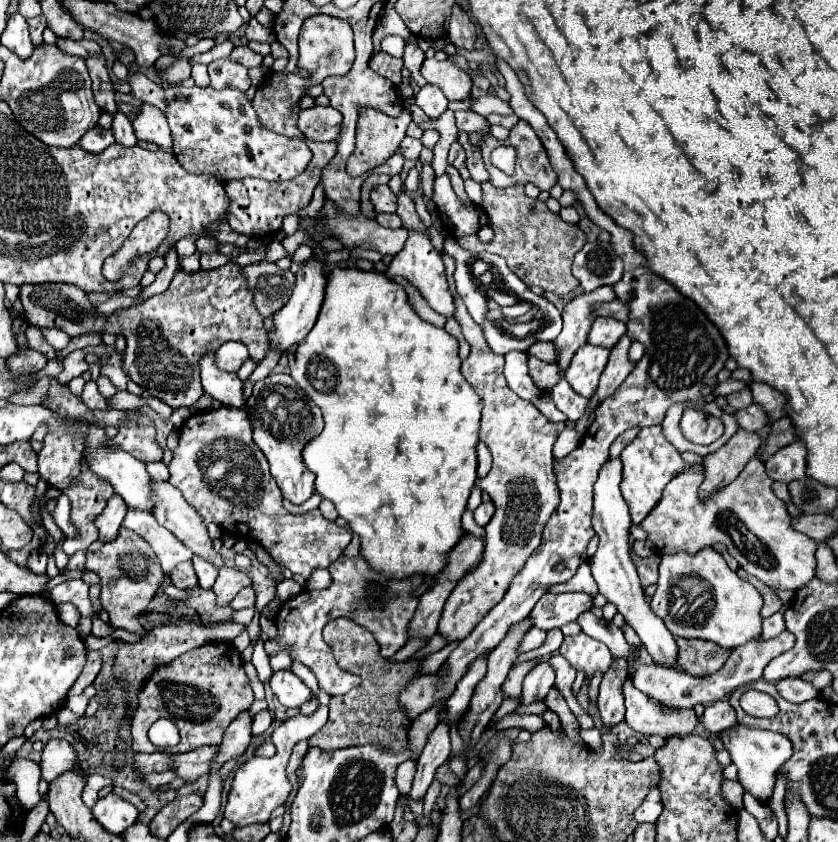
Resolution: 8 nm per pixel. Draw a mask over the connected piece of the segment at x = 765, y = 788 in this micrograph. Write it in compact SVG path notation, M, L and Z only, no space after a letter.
M737 724L727 734L723 734L723 744L729 750L733 764L737 766L737 778L739 778L741 786L757 800L769 802L773 796L777 770L793 754L791 740L785 734L773 734L769 730L755 730L755 728L745 728L745 726Z

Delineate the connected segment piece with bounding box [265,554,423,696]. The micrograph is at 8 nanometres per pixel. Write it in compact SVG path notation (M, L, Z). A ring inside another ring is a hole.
M345 554L339 556L339 560L329 566L329 572L333 578L329 588L305 590L281 604L275 616L279 638L275 642L265 642L265 650L269 656L273 656L279 650L291 648L291 658L303 662L315 672L321 690L325 690L329 696L339 696L355 688L359 684L359 678L339 668L333 650L329 648L329 644L323 642L323 626L335 618L349 618L367 628L379 642L383 656L389 658L399 648L403 648L411 636L409 622L419 606L419 596L415 596L415 590L423 584L423 576L407 576L403 580L393 580L383 572L371 568L371 564L361 554L353 558Z

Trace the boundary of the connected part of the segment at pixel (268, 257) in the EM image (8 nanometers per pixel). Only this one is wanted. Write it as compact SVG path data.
M269 242L263 260L265 260L265 262L277 262L277 260L283 258L283 256L287 256L287 254L285 254L285 248L283 248L279 242Z

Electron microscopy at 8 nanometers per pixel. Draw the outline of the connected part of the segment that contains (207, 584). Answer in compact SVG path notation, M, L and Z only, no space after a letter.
M193 556L193 566L195 566L195 572L197 572L197 578L199 578L199 586L201 588L213 588L215 580L217 580L217 566L203 560L201 556Z

